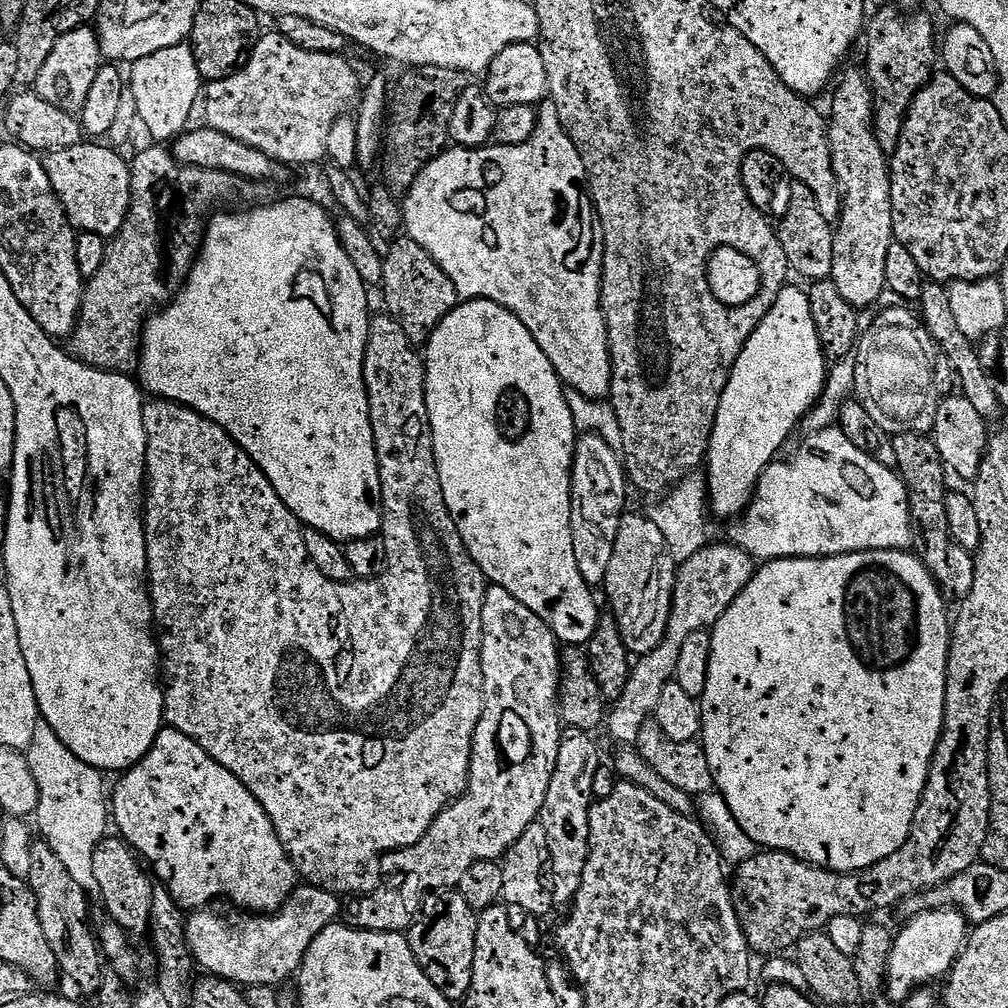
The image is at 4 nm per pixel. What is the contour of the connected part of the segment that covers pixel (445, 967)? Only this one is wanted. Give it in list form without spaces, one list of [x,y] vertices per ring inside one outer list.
[[[448,890],[433,895],[423,905],[422,915],[406,933],[414,958],[430,982],[434,982],[444,997],[453,1002],[463,1001],[472,985],[477,919],[477,913],[473,912],[466,898],[462,898],[460,891]]]

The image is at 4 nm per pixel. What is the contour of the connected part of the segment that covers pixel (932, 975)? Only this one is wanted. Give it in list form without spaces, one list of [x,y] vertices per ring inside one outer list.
[[[951,907],[930,908],[926,912],[915,913],[911,917],[912,921],[904,929],[895,933],[892,942],[892,953],[889,956],[888,976],[886,985],[886,996],[896,1003],[896,1006],[903,1005],[904,1001],[913,992],[923,989],[931,980],[947,977],[953,967],[955,967],[961,952],[964,949],[965,941],[969,937],[970,925],[963,912]]]

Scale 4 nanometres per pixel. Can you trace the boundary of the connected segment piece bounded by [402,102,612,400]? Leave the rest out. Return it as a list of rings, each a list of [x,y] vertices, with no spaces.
[[[545,102],[539,105],[538,130],[534,130],[534,138],[522,146],[485,146],[483,148],[449,147],[439,156],[424,165],[418,174],[414,186],[409,188],[402,200],[404,209],[404,227],[407,239],[418,242],[442,266],[442,270],[454,282],[457,297],[464,300],[489,300],[498,302],[509,308],[530,330],[534,342],[542,346],[546,358],[554,366],[561,381],[568,388],[578,390],[583,396],[592,400],[605,399],[612,390],[612,351],[608,341],[608,323],[604,317],[604,308],[600,305],[602,290],[602,274],[604,273],[604,242],[596,219],[596,207],[592,204],[592,194],[588,190],[588,171],[582,162],[582,154],[574,146],[570,134],[566,134],[564,123],[555,103]]]

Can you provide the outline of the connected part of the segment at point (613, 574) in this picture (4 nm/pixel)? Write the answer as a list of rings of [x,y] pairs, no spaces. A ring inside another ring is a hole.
[[[632,514],[621,518],[602,591],[612,603],[611,615],[616,617],[620,637],[624,639],[629,653],[642,657],[662,642],[672,613],[672,591],[676,585],[677,567],[677,561],[673,560],[666,546],[666,538],[662,538],[662,530],[654,526],[651,518]]]

